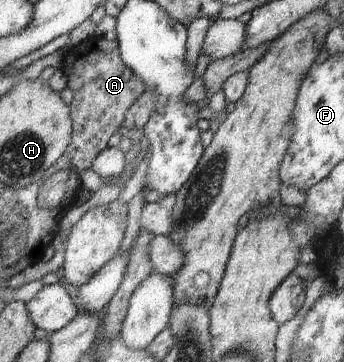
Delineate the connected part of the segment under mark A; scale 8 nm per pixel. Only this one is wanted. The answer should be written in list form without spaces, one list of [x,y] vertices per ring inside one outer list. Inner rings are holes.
[[[93,35],[87,41],[70,46],[61,63],[60,70],[66,75],[68,88],[73,93],[73,101],[69,104],[72,139],[66,155],[79,174],[90,169],[96,155],[109,147],[108,140],[123,125],[126,111],[144,93],[144,81],[124,65],[117,40],[106,40],[102,36]]]

